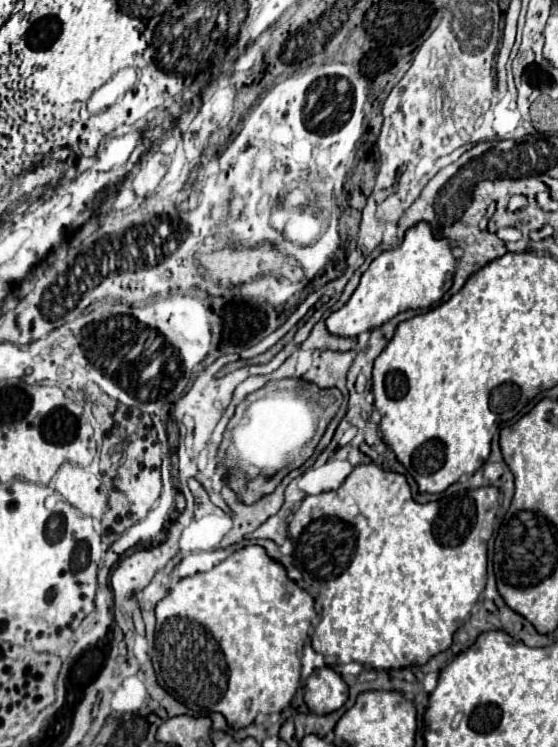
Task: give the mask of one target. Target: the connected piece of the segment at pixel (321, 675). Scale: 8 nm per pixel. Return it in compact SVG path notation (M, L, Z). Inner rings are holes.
M320 667L316 669L308 679L306 679L306 693L304 701L314 713L326 715L336 709L340 709L348 699L348 685L330 667Z

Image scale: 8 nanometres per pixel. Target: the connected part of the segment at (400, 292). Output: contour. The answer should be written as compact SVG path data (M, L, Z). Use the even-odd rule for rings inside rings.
M416 223L416 227L410 227L402 239L402 243L390 251L380 253L364 271L356 291L350 295L350 299L344 303L344 307L336 309L328 319L328 331L340 337L358 337L360 333L364 333L366 329L376 329L382 323L386 323L388 319L392 319L396 313L406 311L406 309L422 309L422 307L430 307L434 303L438 303L444 293L452 287L454 281L454 273L456 273L456 257L452 253L452 245L448 243L448 239L436 239L432 225L430 223Z

